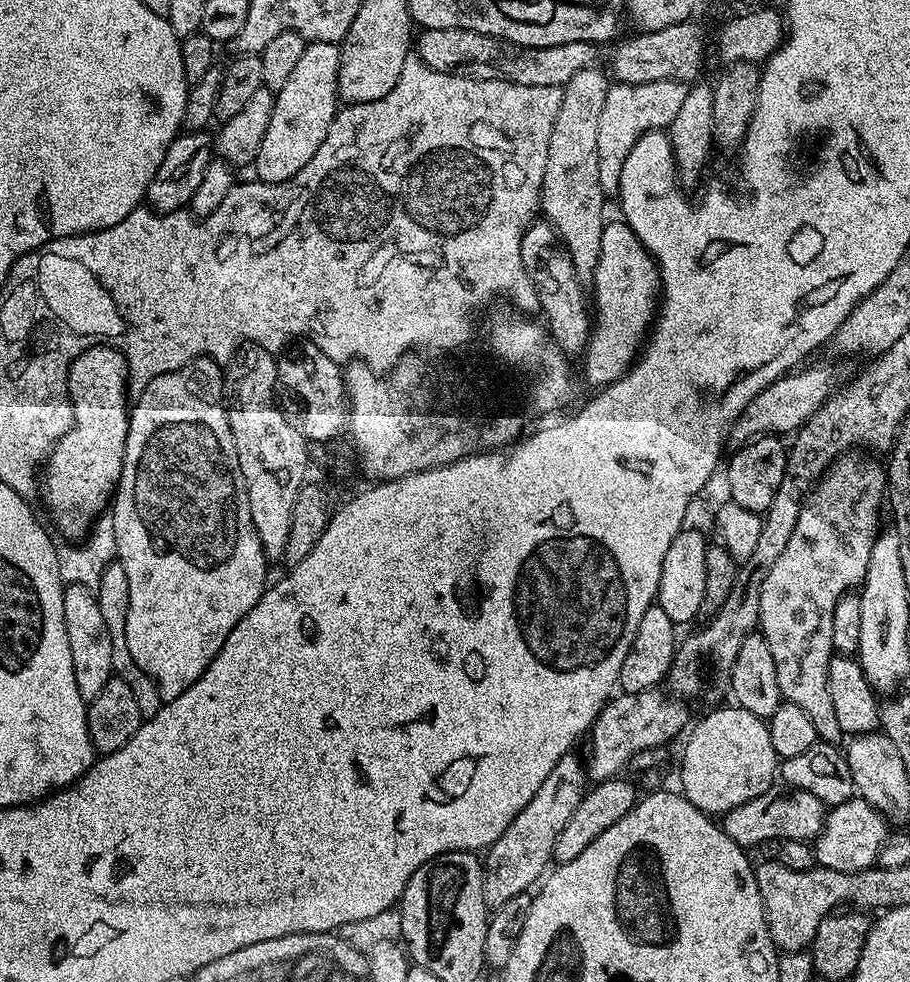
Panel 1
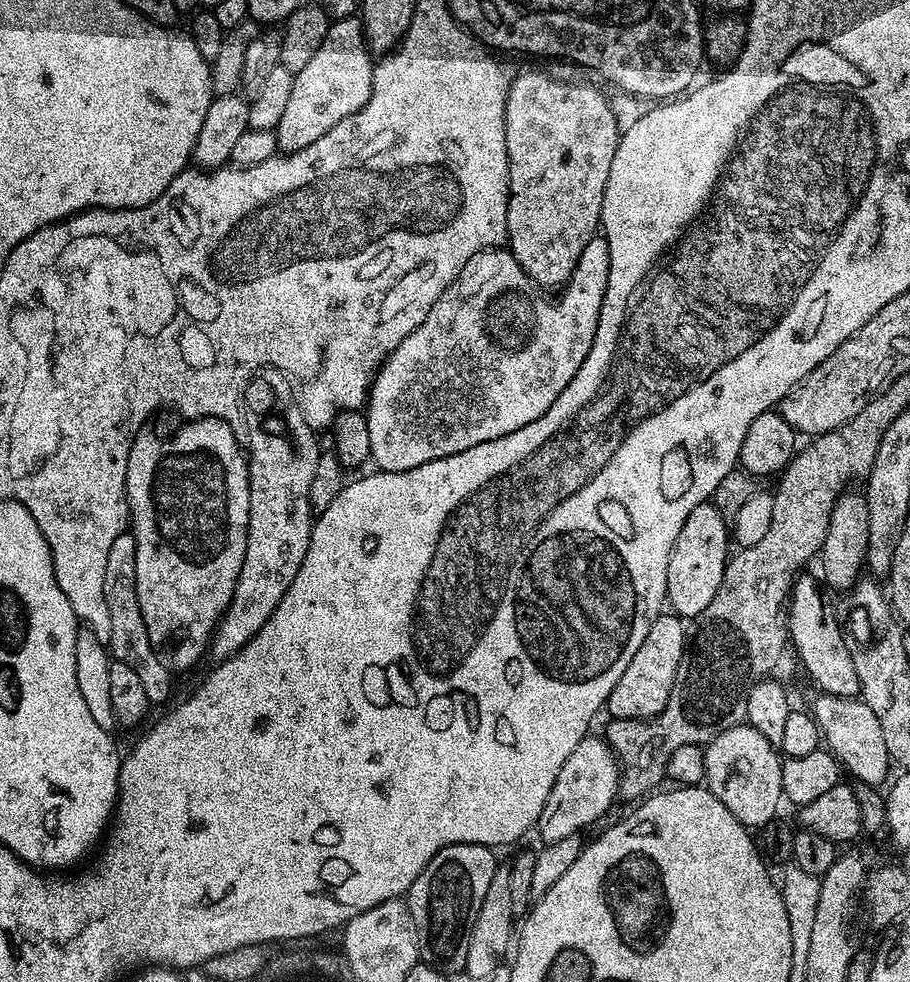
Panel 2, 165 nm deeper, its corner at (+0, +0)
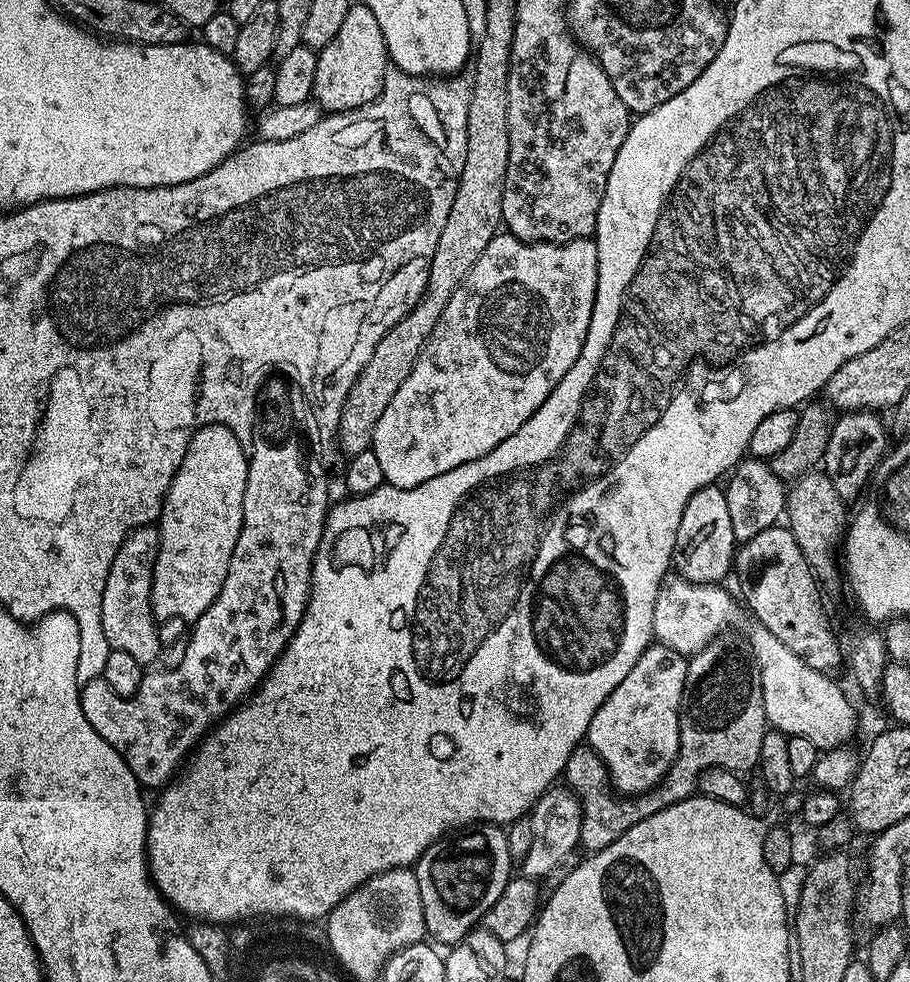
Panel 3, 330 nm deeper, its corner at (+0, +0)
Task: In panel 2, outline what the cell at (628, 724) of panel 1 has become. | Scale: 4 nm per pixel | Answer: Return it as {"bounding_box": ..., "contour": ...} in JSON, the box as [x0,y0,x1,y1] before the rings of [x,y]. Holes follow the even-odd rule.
{"bounding_box":[535,734,620,844],"contour":[[[589,734],[574,748],[574,754],[566,758],[562,770],[558,770],[558,778],[554,778],[554,790],[550,790],[550,798],[546,798],[546,806],[542,806],[542,814],[538,818],[535,831],[540,832],[544,844],[553,844],[562,838],[583,833],[583,828],[600,820],[618,800],[620,791],[620,765],[608,741],[600,734]]]}

